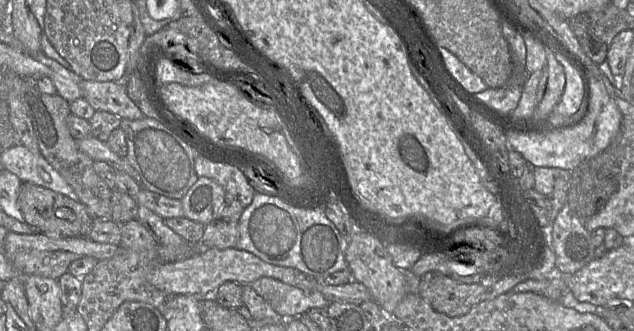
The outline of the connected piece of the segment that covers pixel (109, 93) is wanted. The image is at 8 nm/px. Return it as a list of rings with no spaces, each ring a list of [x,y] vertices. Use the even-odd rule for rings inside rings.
[[[81,80],[80,88],[82,97],[96,111],[106,111],[128,120],[145,117],[127,95],[124,83]]]

